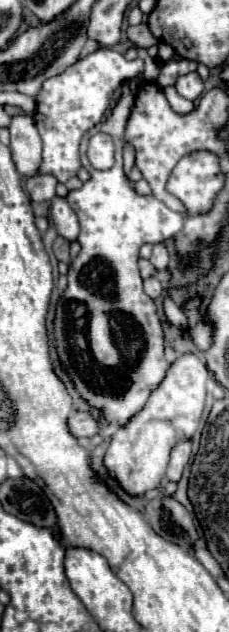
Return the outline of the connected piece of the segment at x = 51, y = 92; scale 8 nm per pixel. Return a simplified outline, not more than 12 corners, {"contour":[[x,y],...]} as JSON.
{"contour":[[97,49],[43,83],[41,173],[81,169],[79,143],[113,91],[143,73]]}

